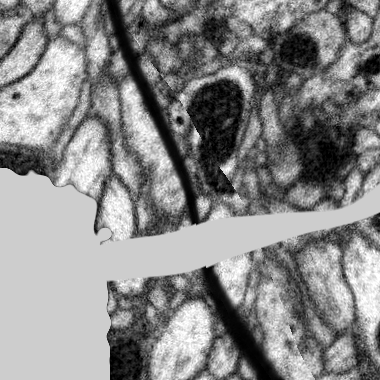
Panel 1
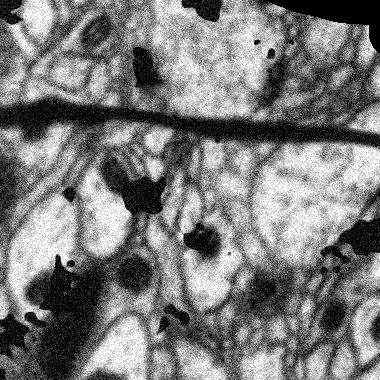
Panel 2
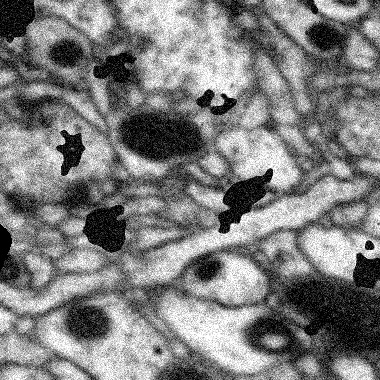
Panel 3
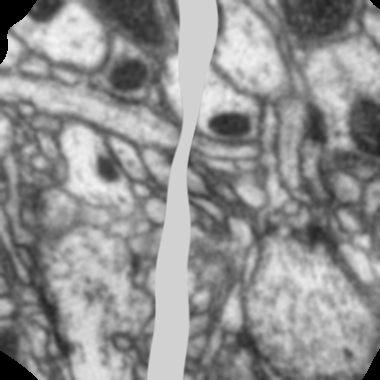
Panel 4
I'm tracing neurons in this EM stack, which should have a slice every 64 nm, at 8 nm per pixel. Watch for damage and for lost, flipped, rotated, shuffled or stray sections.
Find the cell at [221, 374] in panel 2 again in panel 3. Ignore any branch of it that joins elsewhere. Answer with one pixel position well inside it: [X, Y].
[250, 226]

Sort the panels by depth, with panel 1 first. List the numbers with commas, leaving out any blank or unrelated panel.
1, 3, 4, 2

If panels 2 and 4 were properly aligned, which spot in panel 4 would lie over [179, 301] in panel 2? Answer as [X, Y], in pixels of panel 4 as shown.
[75, 103]

